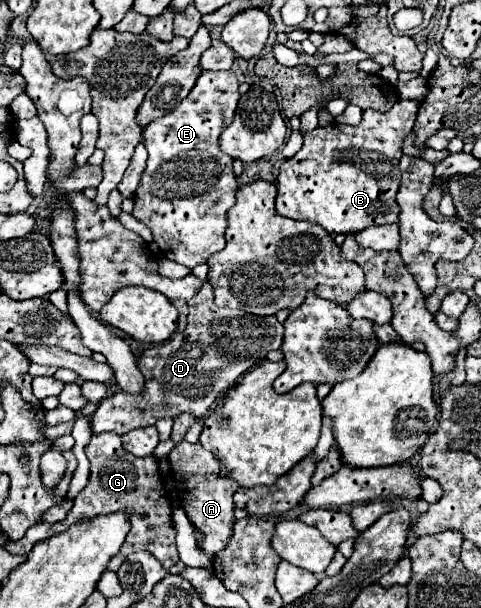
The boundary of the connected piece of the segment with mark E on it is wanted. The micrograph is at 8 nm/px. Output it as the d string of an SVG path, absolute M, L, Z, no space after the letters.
M202 71L190 95L172 113L154 119L142 133L148 161L134 195L132 215L150 227L154 241L164 257L190 269L198 263L206 263L210 255L226 245L226 211L234 203L238 181L232 171L232 157L220 149L220 133L232 123L238 99L240 91L234 71Z

